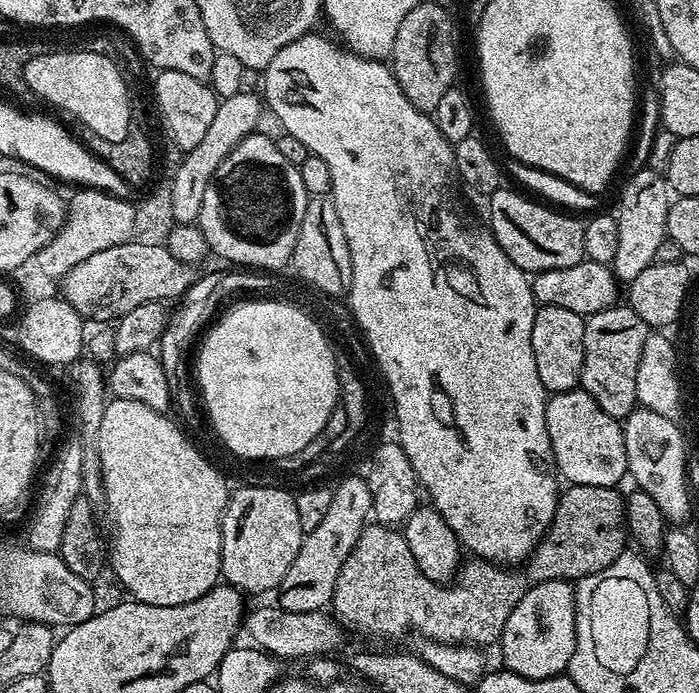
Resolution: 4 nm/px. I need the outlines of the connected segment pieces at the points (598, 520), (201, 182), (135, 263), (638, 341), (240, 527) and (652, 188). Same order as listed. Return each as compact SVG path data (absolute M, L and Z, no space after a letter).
M568 484L565 489L565 492L563 489L559 493L548 531L523 566L501 566L490 560L468 558L461 563L455 580L446 584L435 584L426 578L426 574L422 574L422 570L418 570L418 562L414 562L414 554L410 554L410 546L406 546L403 531L377 522L369 523L362 530L354 550L350 550L346 562L342 562L342 574L338 574L338 582L334 586L331 611L341 625L361 628L368 636L400 636L409 628L410 631L425 636L426 641L438 644L495 645L510 610L518 606L529 588L544 580L579 582L590 574L606 570L606 566L625 555L625 493L619 487L581 484Z
M241 90L230 98L220 100L216 105L214 122L206 130L202 142L194 146L189 152L183 153L180 165L172 176L172 185L168 188L166 203L172 211L172 218L178 224L194 224L199 221L202 210L202 198L206 198L206 186L210 186L212 176L218 170L218 166L242 142L242 138L253 135L258 126L258 118L262 111L262 100L249 90Z
M131 240L108 250L100 250L86 258L85 262L80 262L61 279L60 294L87 321L108 324L146 302L179 299L197 278L197 269L188 263L178 262L167 245Z
M613 306L596 312L584 322L584 365L580 384L584 391L616 420L623 421L638 406L636 379L638 362L646 346L650 329L634 310L627 306Z
M240 488L231 493L228 505L224 508L224 517L220 523L220 574L233 588L242 594L248 592L268 592L279 589L286 578L286 570L298 558L305 533L302 521L298 518L296 497L284 488Z
M648 166L634 173L625 184L618 210L614 215L618 222L618 249L612 259L611 268L617 281L632 283L634 278L652 264L658 245L667 237L666 215L672 201L672 192L663 175Z

